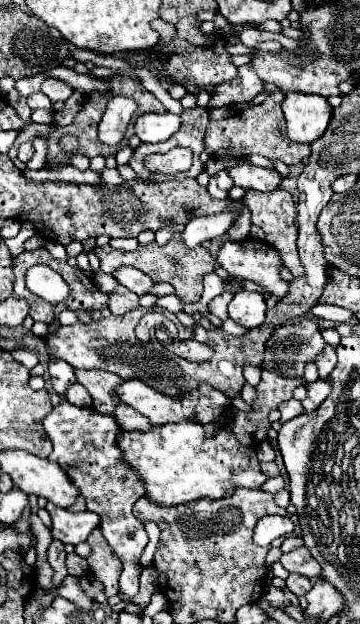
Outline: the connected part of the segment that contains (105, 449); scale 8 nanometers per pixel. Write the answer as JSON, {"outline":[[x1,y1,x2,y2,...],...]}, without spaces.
{"outline":[[48,360,48,372,50,372,54,391,62,397,62,402,54,406,50,414,42,418,42,428,46,430,54,450,50,454,50,462,58,462,62,470,70,476,70,480,78,486,80,494,86,498,86,506,90,512,100,514,100,530,104,538,110,542,112,550,120,558,124,570,120,574,120,594,124,596,136,596,138,594,138,578,140,578,140,554,148,544,148,534,144,530,144,524,138,522,132,514,132,506,138,498,144,496,144,486,138,474,126,466,120,456,122,452,116,446,116,436,120,434,120,426,116,424,114,416,98,414,92,408,78,408,72,406,64,397,67,388,76,383,75,370,62,360]]}

